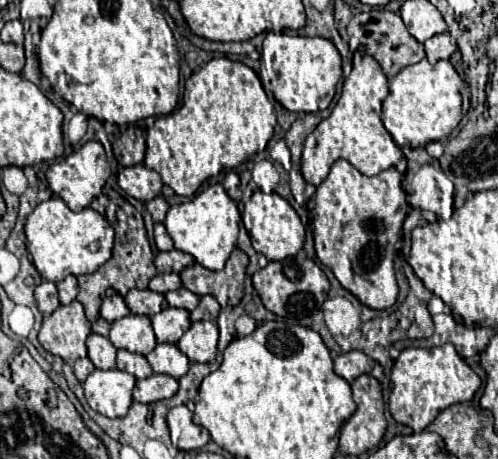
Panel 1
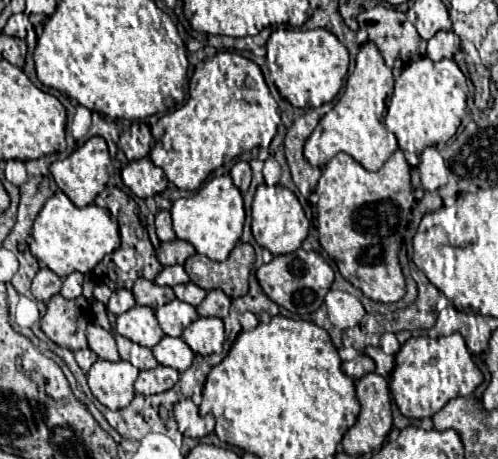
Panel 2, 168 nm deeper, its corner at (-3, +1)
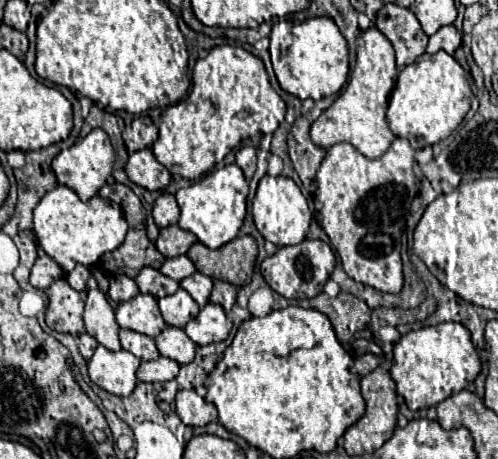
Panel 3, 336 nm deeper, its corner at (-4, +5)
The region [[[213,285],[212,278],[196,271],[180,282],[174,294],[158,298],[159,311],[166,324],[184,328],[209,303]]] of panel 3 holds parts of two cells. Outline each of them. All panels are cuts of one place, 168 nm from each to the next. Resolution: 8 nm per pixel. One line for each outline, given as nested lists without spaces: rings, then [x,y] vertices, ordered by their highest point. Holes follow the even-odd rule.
[[[199,271],[180,282],[180,288],[186,290],[200,307],[205,307],[209,303],[213,285],[212,278]]]
[[[183,288],[169,296],[158,298],[158,306],[166,324],[181,329],[201,311],[199,304]]]

